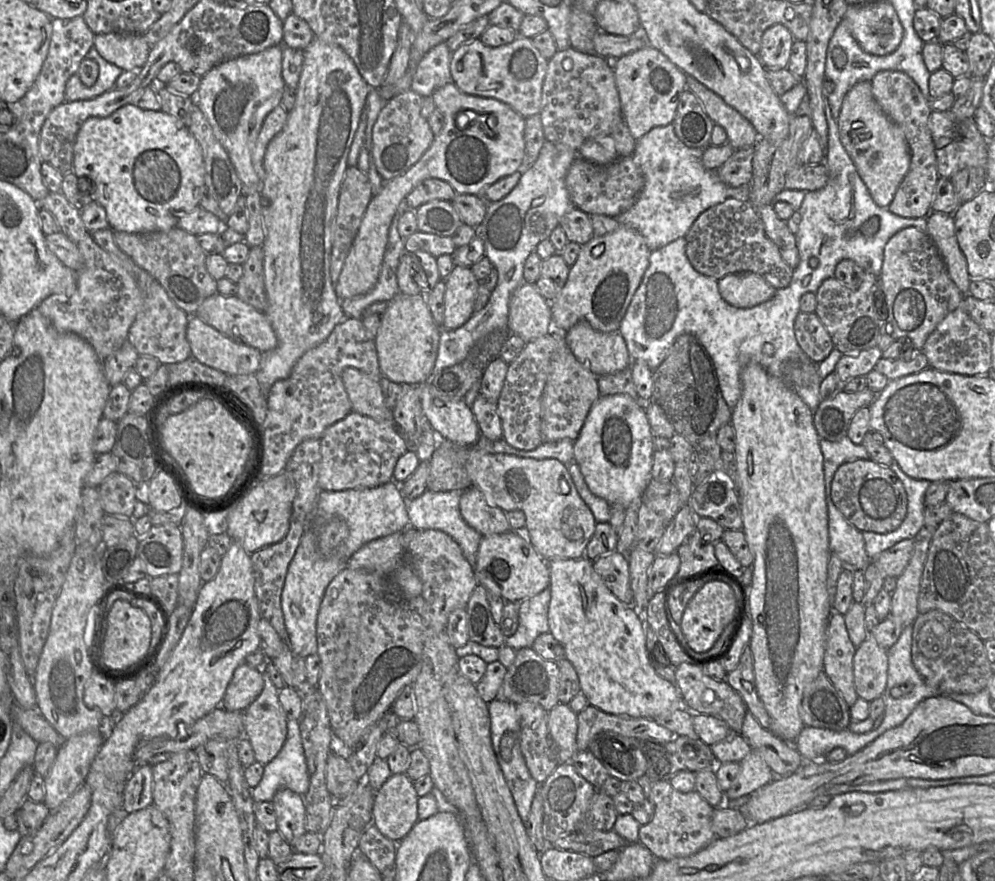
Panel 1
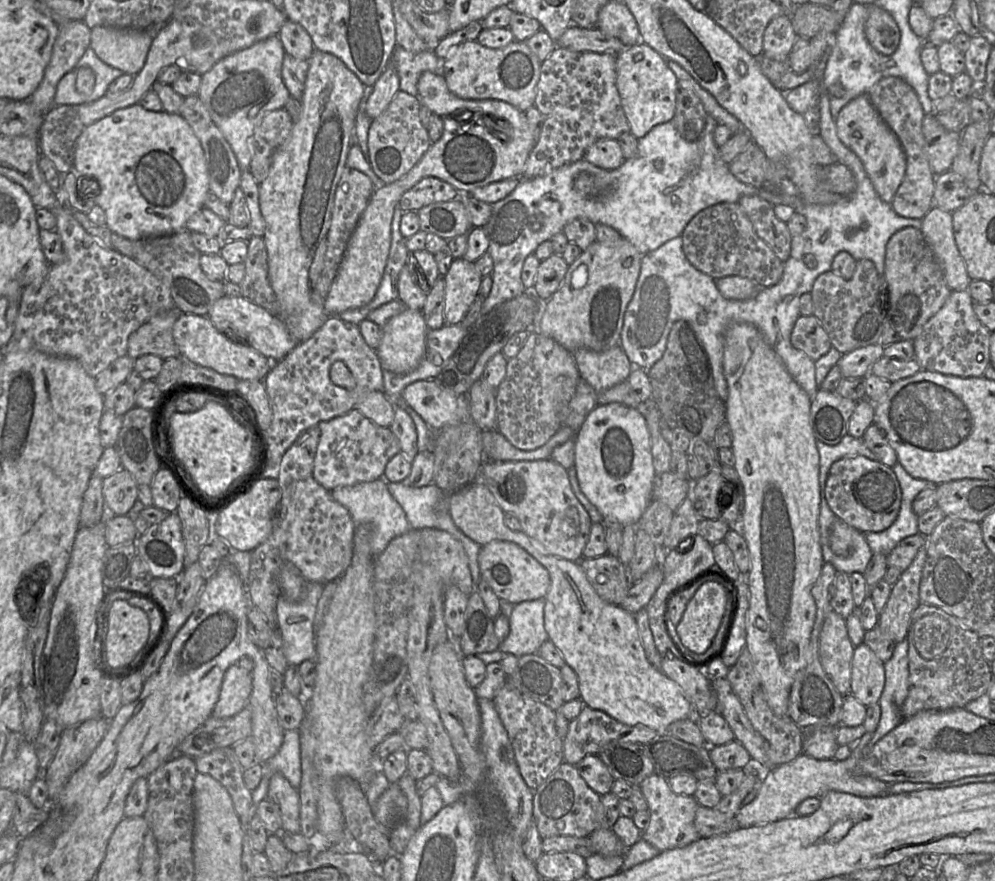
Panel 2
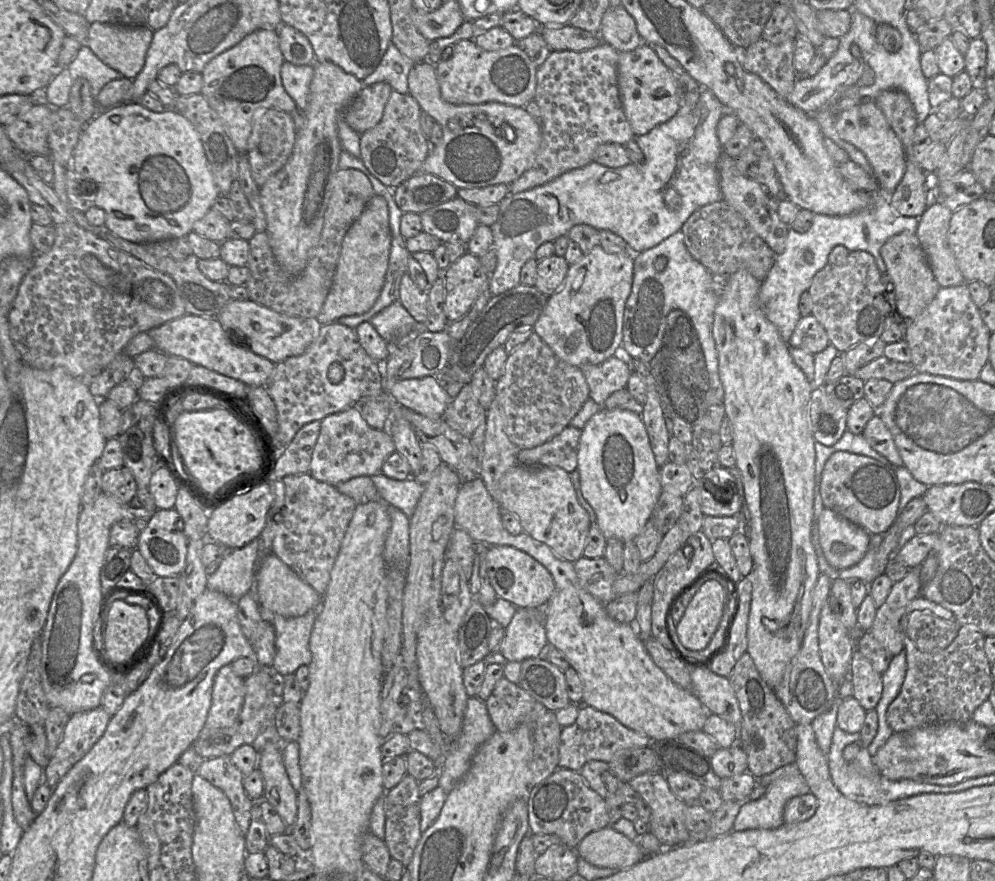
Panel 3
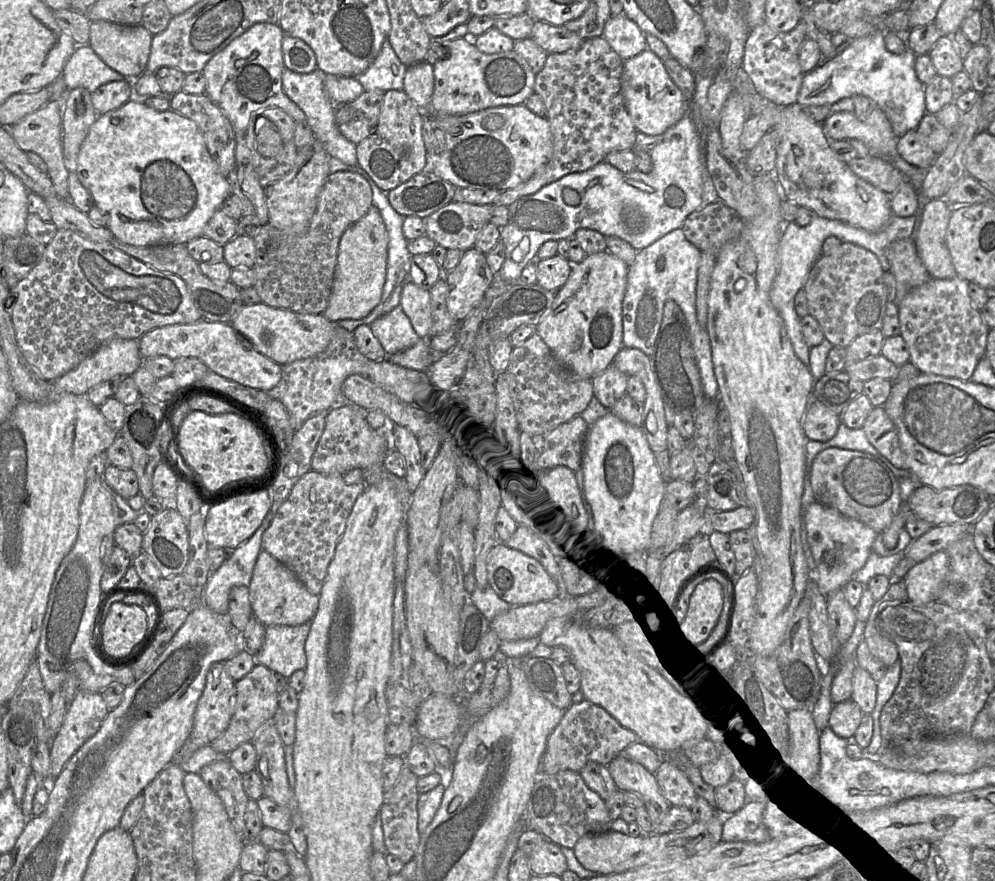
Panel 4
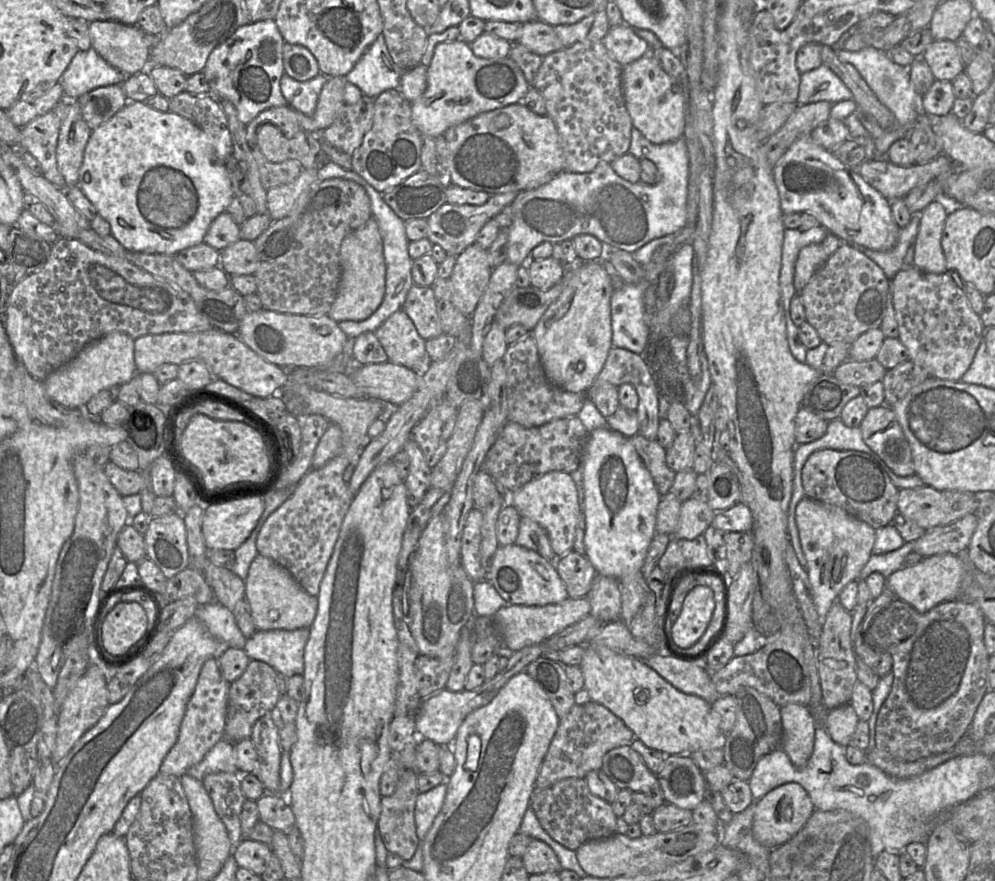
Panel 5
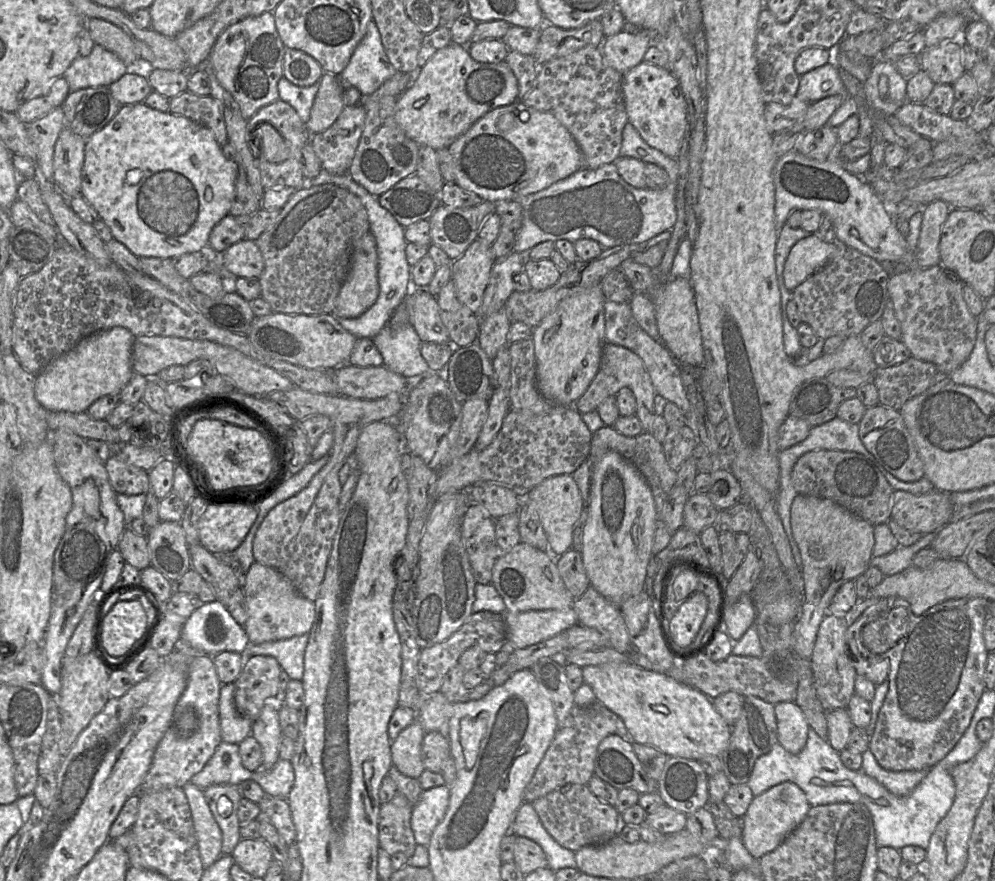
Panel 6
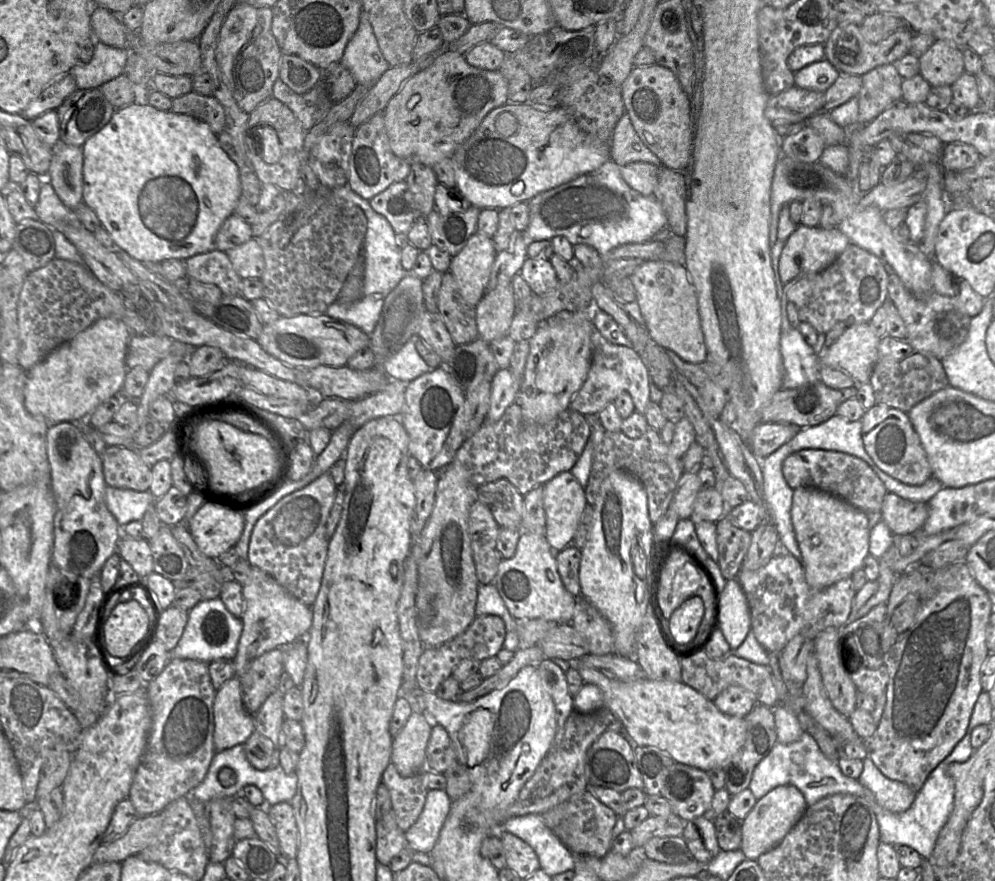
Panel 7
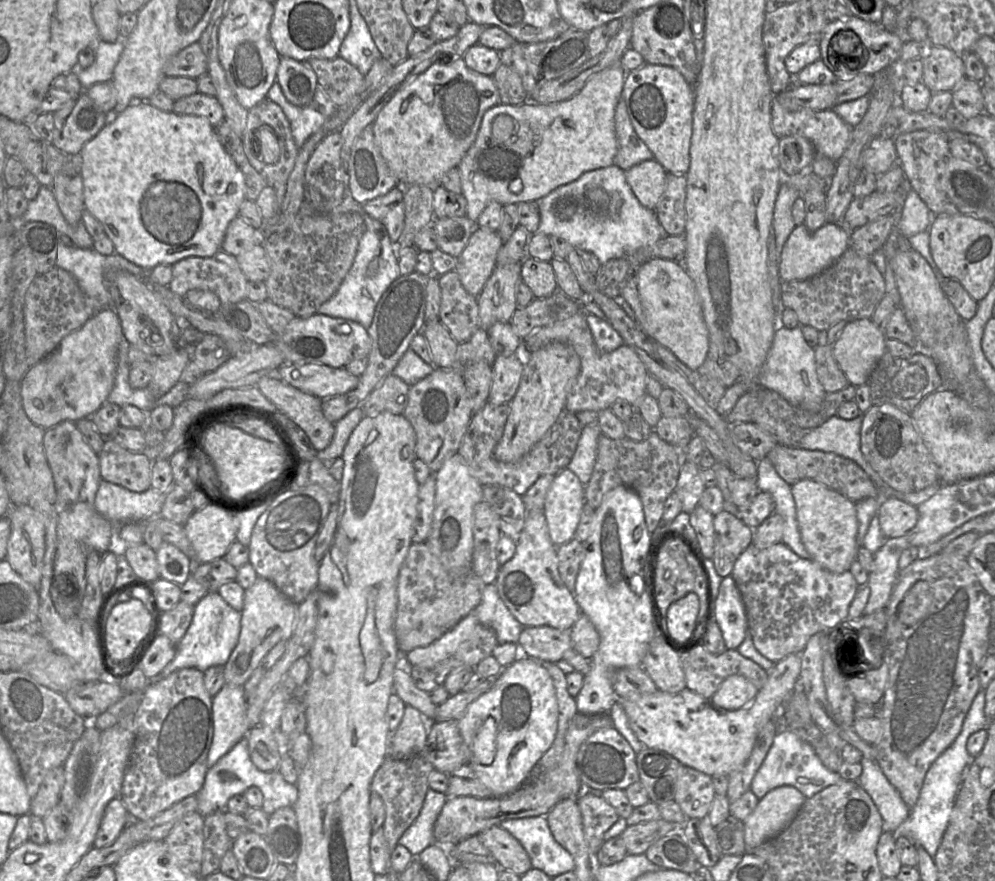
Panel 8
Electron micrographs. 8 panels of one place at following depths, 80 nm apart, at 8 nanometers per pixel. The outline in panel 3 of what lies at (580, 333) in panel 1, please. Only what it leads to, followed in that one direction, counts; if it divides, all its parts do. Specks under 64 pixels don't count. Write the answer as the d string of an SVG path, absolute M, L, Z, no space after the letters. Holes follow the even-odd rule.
M615 355L601 364L580 367L589 387L589 398L603 407L614 392L627 387L631 368Z

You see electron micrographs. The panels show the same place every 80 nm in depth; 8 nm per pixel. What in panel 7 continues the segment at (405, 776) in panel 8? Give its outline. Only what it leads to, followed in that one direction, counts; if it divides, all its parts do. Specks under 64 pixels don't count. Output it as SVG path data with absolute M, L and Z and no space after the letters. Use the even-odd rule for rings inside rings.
M391 762L383 772L381 783L389 790L392 810L398 826L404 831L419 818L426 801L428 789L424 785L424 772L403 777Z

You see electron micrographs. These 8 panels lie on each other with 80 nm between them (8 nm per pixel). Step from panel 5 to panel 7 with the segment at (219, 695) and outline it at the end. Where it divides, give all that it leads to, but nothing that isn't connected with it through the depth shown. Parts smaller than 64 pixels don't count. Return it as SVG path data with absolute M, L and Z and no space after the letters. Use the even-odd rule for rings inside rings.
M171 657L162 672L145 684L152 727L128 795L138 816L157 815L174 800L189 796L208 772L215 755L214 700L217 693L208 664Z

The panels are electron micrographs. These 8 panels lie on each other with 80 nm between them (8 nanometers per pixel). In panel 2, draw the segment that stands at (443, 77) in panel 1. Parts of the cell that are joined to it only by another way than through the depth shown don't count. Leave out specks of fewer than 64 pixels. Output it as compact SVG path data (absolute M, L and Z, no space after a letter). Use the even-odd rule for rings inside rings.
M400 46L394 48L390 63L399 76L399 88L412 96L418 96L417 83L420 75L425 71L441 73L442 61L433 47L413 53L406 51Z

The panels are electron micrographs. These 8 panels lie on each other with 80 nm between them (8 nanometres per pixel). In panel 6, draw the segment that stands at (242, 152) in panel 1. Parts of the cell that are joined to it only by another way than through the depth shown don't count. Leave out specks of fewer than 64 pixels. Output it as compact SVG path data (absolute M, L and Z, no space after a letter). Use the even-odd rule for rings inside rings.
M273 12L245 18L218 37L209 55L219 83L238 103L242 116L248 120L260 108L279 99L278 81L283 76L285 46L277 32ZM324 73L310 118L305 123L310 134L325 131L338 119L345 106L343 101L345 87L339 75Z

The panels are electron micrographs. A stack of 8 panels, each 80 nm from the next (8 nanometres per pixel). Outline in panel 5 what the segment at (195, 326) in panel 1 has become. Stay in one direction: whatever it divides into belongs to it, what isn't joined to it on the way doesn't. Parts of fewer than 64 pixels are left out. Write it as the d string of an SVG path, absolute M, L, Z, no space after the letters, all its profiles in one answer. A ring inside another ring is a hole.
M212 328L197 333L148 334L134 340L134 361L137 374L154 373L162 364L182 365L187 361L204 362L213 376L256 397L276 395L287 382L287 370L264 358L249 348L237 334Z

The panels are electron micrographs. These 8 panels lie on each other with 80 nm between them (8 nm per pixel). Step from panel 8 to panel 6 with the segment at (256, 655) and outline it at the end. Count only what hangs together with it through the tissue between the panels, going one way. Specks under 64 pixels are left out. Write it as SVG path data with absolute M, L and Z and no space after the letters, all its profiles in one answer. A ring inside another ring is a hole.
M255 561L243 575L242 589L248 607L244 630L250 644L309 634L315 621L315 602L303 597L283 574Z

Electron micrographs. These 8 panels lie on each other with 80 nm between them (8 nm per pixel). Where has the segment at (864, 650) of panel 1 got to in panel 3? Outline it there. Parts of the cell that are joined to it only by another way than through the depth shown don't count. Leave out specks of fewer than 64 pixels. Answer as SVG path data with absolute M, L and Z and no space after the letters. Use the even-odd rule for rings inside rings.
M855 649L850 662L852 697L859 702L866 712L875 709L881 698L882 675L875 671L870 661Z

